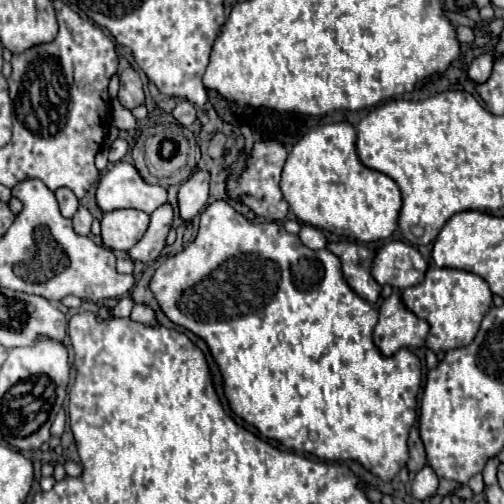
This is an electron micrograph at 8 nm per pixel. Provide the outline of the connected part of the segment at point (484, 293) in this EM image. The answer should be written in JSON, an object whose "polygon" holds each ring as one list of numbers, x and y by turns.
{"polygon":[[430,265,426,279,420,285,402,291,402,301,414,315,430,323,426,347,432,351,448,351,472,343,480,329,482,317,488,313,492,305,492,291,480,275]]}

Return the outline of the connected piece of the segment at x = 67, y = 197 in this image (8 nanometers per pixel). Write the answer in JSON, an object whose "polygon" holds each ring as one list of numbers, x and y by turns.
{"polygon":[[56,189,54,195,56,195,56,199,58,199,60,213,62,213,64,217,72,217,72,215,76,213,78,205,80,205,80,203,78,203,78,197,76,197,70,189]]}

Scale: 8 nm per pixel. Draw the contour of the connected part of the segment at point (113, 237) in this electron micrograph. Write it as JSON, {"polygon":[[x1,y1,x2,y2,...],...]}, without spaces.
{"polygon":[[116,209,102,217,102,241,112,251,130,251,148,229,150,217,138,209]]}

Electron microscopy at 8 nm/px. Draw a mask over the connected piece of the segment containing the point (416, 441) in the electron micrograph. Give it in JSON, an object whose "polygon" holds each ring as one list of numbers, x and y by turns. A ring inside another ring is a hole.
{"polygon":[[414,427,410,431,410,439,408,439,408,447,410,447,410,459,408,459,408,469,410,471,420,471,428,461,426,461,426,451,424,451,424,443,418,435,418,429]]}

